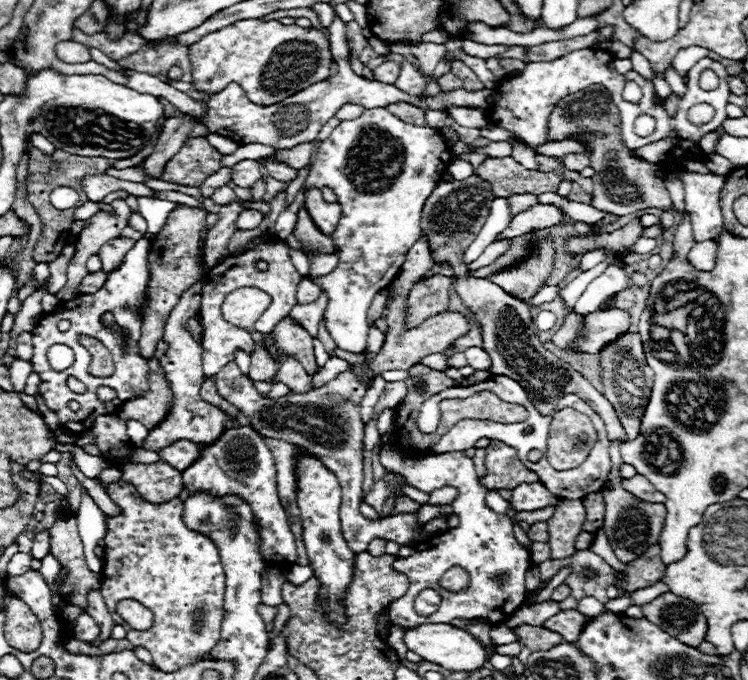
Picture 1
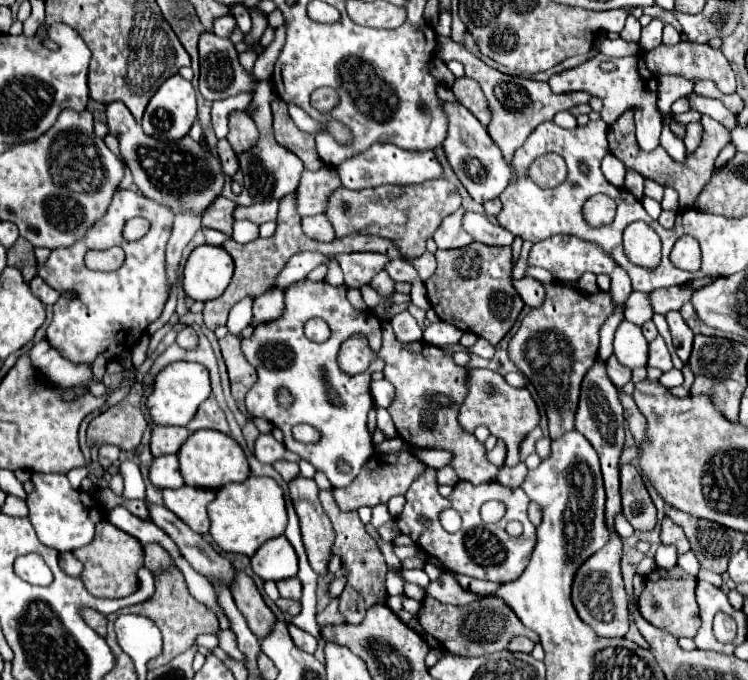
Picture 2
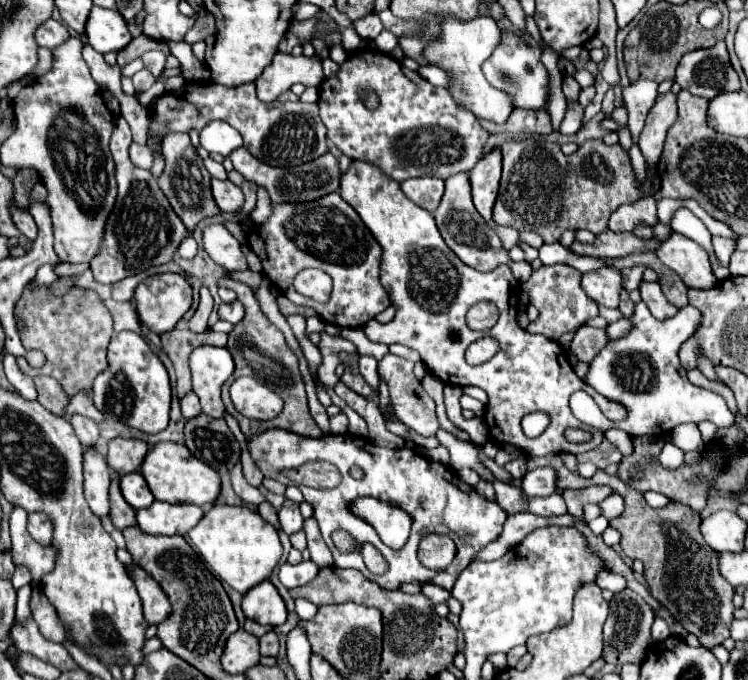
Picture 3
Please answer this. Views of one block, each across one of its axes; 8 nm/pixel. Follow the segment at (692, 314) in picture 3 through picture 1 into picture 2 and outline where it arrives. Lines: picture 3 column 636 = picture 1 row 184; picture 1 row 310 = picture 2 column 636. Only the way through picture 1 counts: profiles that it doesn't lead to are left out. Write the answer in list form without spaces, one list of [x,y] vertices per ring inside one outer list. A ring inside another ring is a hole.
[[[622,320],[616,334],[614,334],[614,354],[620,364],[628,368],[646,366],[648,362],[648,342],[642,336],[640,326]]]

